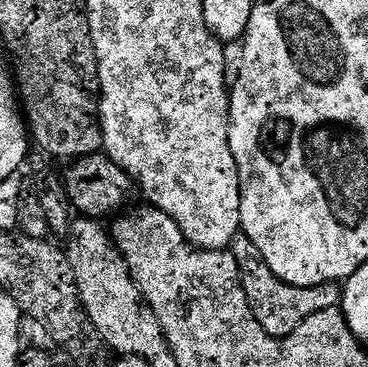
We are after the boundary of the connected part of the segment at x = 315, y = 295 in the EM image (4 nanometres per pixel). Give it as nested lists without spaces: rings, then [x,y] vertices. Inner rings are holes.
[[[244,232],[237,233],[230,246],[230,252],[238,259],[240,281],[244,284],[246,299],[258,319],[258,323],[271,337],[285,337],[295,331],[310,315],[318,315],[318,311],[337,308],[342,301],[342,289],[335,281],[314,287],[298,287],[278,279],[274,271],[260,258],[258,247],[250,243]]]

